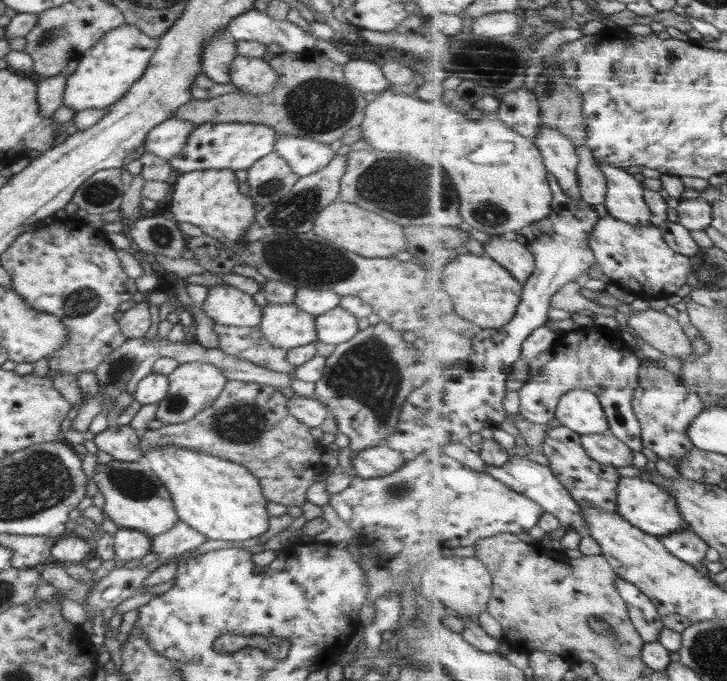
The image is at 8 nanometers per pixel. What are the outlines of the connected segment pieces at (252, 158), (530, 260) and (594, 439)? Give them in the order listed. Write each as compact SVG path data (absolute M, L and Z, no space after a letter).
M205 123L191 133L184 151L169 164L179 174L192 171L248 170L264 156L275 152L277 133L264 124L254 123Z
M498 236L494 241L484 244L484 250L485 254L500 261L523 283L528 282L536 272L536 255L514 236Z
M588 434L583 436L583 445L594 460L610 466L632 466L634 449L614 434Z

